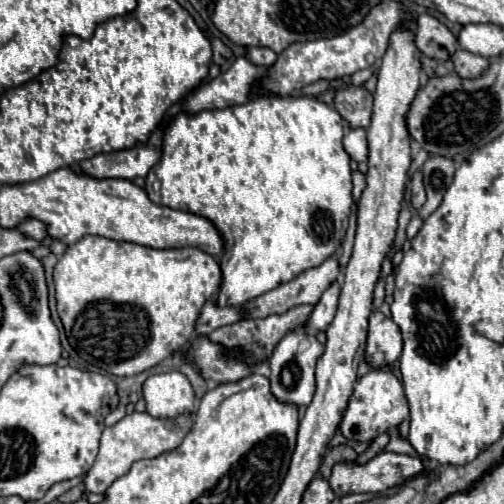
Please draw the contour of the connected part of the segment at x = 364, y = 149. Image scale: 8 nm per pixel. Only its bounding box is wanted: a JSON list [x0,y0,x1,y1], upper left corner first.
[344,128,368,162]

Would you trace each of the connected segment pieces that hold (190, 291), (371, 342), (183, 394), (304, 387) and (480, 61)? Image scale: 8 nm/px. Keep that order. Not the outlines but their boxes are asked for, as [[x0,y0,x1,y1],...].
[[54,236,222,376],[364,312,402,368],[144,370,194,418],[268,332,324,406],[452,50,488,78]]

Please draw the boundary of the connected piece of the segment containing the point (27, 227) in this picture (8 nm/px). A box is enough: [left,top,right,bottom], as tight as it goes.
[18,220,46,240]

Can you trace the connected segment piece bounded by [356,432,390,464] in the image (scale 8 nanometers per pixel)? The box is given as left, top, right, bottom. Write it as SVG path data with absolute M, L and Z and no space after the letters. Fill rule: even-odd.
M384 432L384 434L380 434L356 460L358 460L358 464L364 464L366 460L370 460L370 458L374 458L376 454L380 454L384 448L386 448L386 444L388 444L388 440L390 440L390 434L388 432Z

